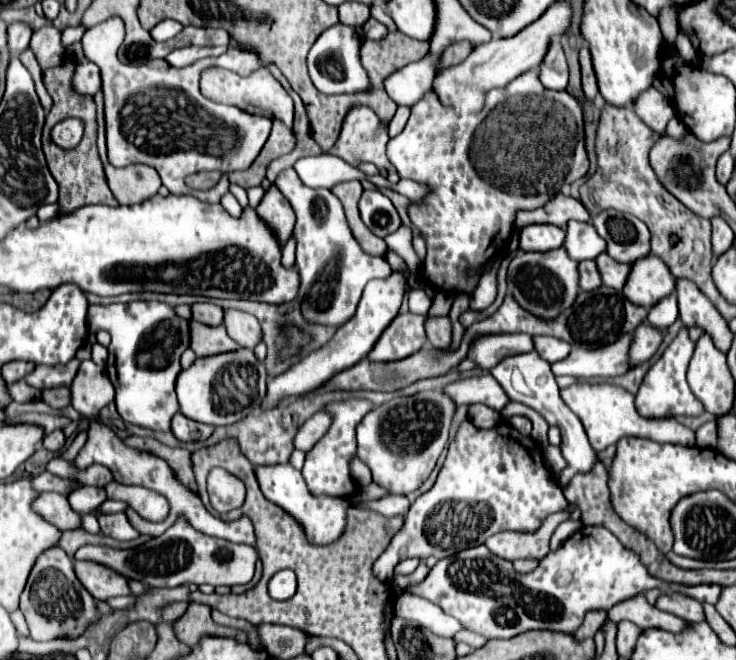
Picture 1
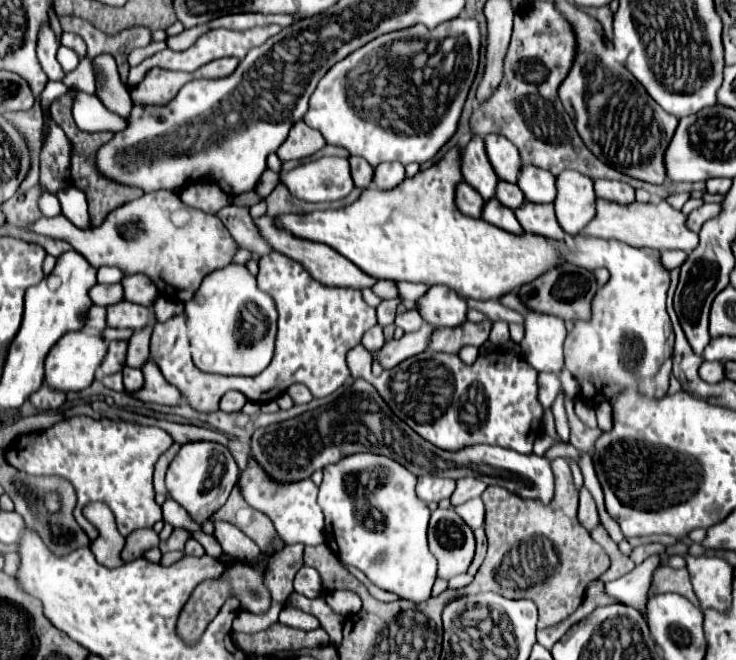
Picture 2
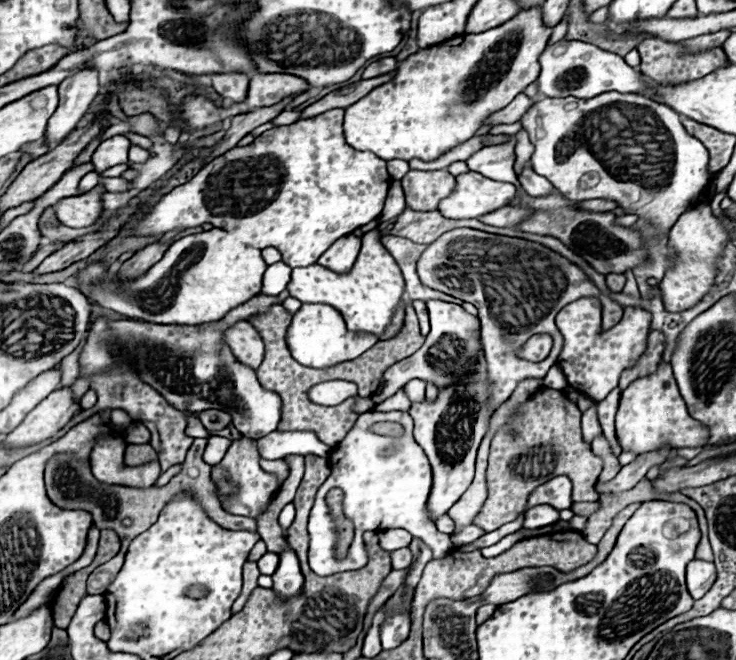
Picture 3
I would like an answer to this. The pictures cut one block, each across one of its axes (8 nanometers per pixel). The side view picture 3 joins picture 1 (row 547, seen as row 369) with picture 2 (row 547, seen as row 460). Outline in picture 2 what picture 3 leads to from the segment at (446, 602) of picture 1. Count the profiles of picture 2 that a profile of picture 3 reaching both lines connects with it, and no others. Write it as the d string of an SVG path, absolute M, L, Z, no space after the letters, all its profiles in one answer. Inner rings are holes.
M452 508L432 512L428 544L438 560L438 576L446 580L466 572L474 558L474 534Z

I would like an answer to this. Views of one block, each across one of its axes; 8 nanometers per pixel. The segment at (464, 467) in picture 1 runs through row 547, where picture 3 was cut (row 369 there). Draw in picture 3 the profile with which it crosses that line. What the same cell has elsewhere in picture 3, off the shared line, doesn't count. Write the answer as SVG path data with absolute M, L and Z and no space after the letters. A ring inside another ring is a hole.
M428 300L426 304L428 304L428 312L430 312L432 330L426 336L424 346L416 354L412 354L410 358L392 364L384 372L378 392L372 396L374 404L380 404L386 398L394 396L406 382L410 382L414 378L420 378L424 382L432 382L432 384L436 384L436 388L446 388L446 386L458 384L464 376L468 376L472 372L472 366L476 364L476 358L482 350L482 344L478 338L478 332L480 332L478 316L468 314L458 304L450 304L450 302L442 302L442 300Z

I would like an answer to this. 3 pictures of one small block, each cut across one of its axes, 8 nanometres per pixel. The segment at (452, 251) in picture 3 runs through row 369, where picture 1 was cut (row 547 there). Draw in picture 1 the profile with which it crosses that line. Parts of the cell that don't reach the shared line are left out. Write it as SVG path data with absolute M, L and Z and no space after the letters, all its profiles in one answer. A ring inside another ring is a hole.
M562 510L550 514L544 524L536 530L536 534L520 534L520 532L500 532L486 540L486 546L492 554L504 560L542 560L550 552L550 538L560 522L568 520L570 512Z

